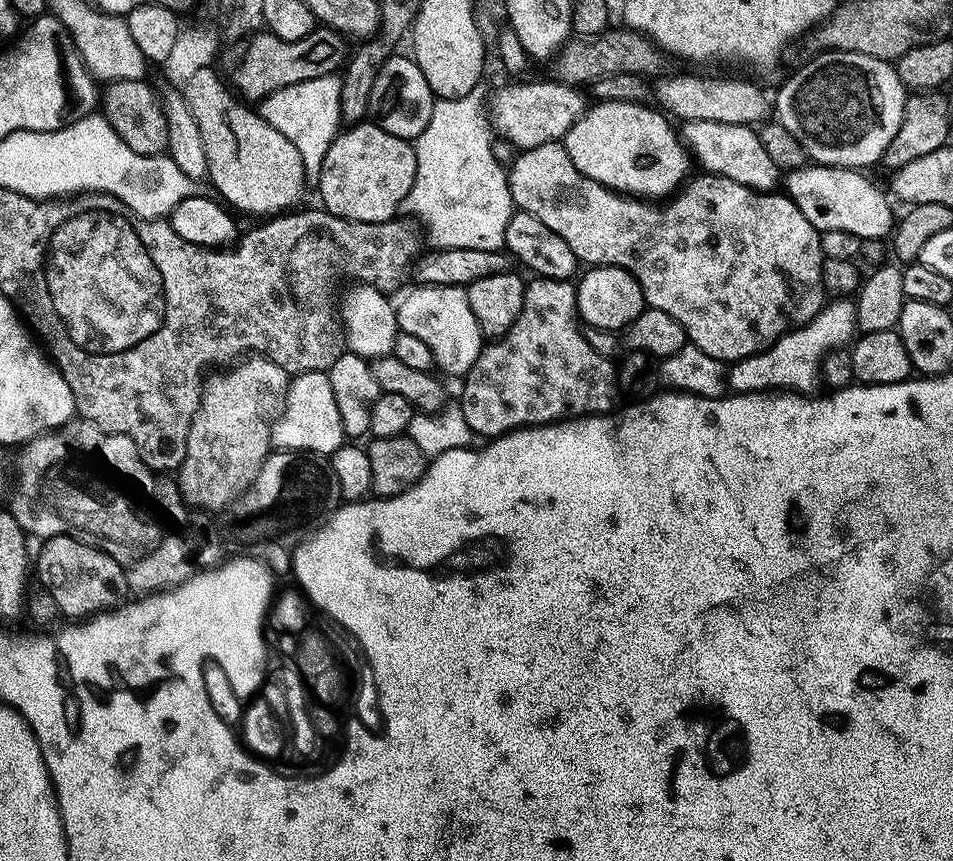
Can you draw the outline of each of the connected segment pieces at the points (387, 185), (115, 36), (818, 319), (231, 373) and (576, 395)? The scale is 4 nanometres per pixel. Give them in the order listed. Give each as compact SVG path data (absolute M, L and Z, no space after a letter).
M375 122L347 128L336 133L336 137L330 142L330 150L326 150L326 158L322 158L322 170L318 177L321 200L319 203L325 212L354 222L391 220L403 209L406 194L410 194L410 186L414 186L418 158L413 141L386 134L386 130L382 130Z
M91 3L88 4L73 6L70 31L74 46L82 62L88 67L89 74L98 82L145 79L144 71L150 68L150 64L145 60L142 50L138 50L137 44L134 43L134 38L128 29L127 19L105 14Z
M836 298L825 303L819 314L810 322L784 333L763 352L735 361L726 372L727 387L732 387L729 389L736 394L773 390L815 393L819 389L816 387L820 384L820 367L823 366L824 359L849 339L848 344L857 331L856 309L857 305L848 298Z
M259 354L249 355L223 370L213 371L205 379L204 392L200 395L200 405L186 442L186 458L178 469L180 492L193 509L232 506L248 491L262 470L264 459L273 451L272 428L284 409L289 383L289 372L282 370L282 366L270 357Z
M545 276L529 279L524 285L522 310L518 318L514 318L514 326L510 326L504 336L485 343L474 366L470 366L467 376L463 377L464 389L458 406L462 414L466 414L472 433L477 437L495 438L520 428L617 411L616 395L622 392L617 383L617 365L609 357L598 354L579 328L582 324L576 311L576 284L572 280L551 280Z

